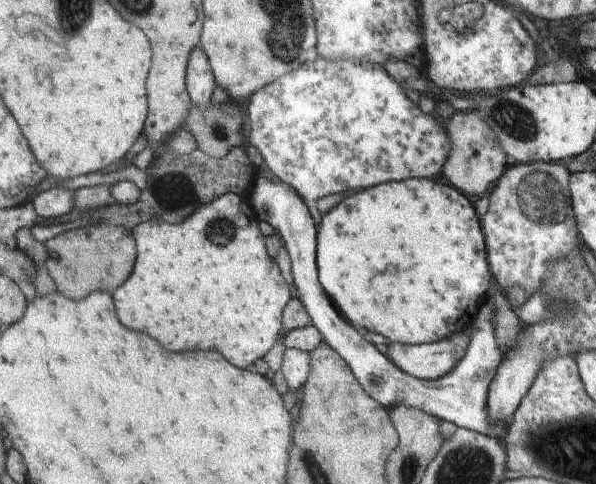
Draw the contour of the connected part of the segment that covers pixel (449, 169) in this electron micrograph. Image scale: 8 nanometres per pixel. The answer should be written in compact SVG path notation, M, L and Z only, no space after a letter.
M453 112L447 121L453 148L443 171L443 179L467 195L487 196L509 167L500 139L482 120L479 112Z

